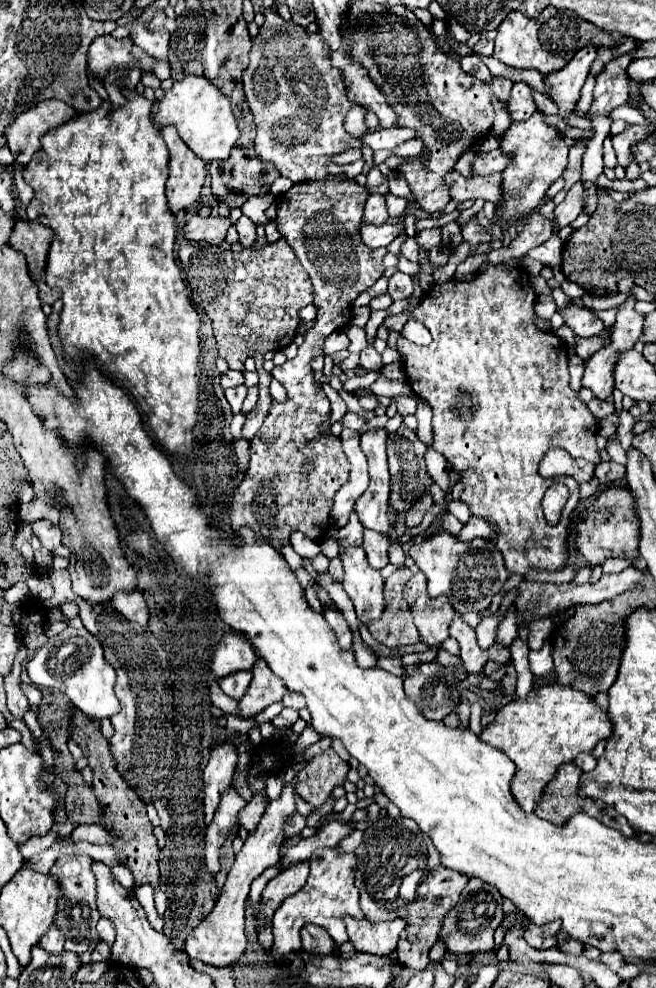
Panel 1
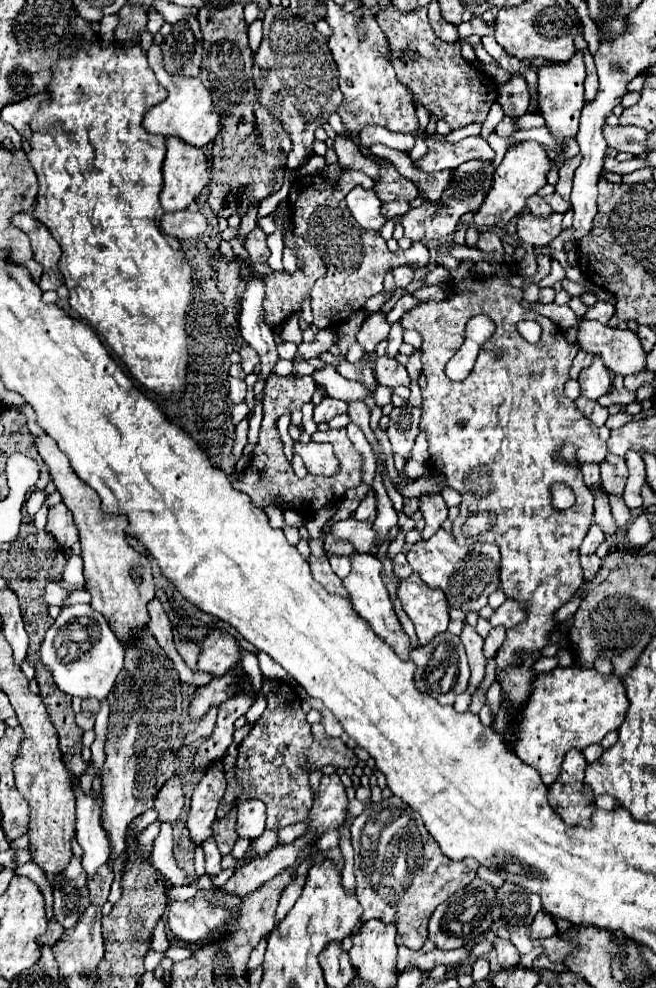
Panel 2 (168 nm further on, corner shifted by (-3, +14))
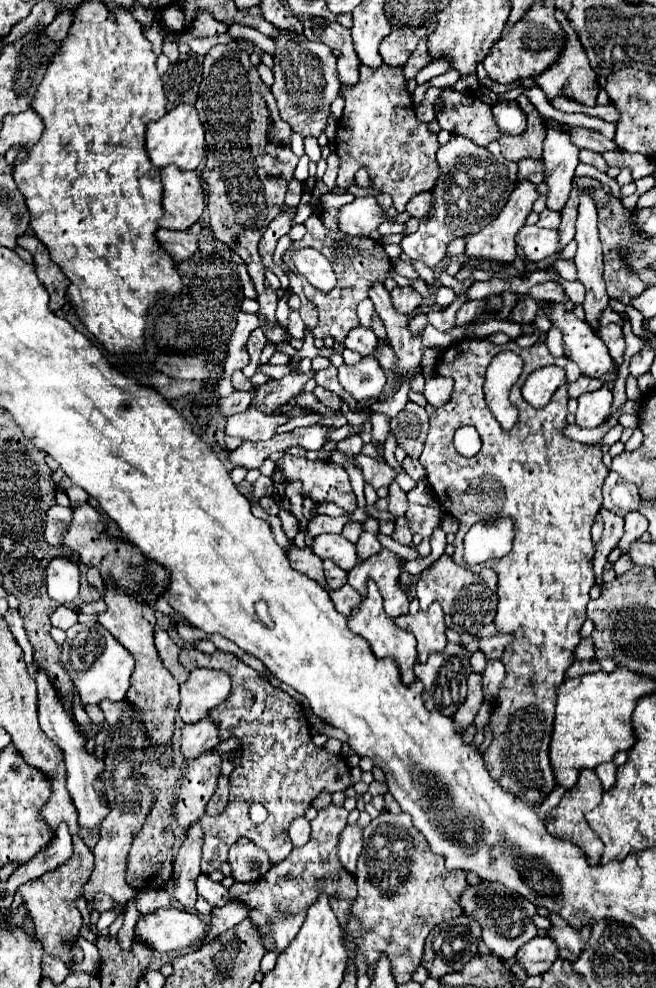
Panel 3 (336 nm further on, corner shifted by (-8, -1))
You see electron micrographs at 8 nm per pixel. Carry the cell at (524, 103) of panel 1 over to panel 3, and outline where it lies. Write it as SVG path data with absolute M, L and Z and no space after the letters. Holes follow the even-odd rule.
M510 100L510 102L500 102L492 106L492 112L496 116L498 128L504 134L522 134L526 130L526 114L524 110L518 106L518 102Z

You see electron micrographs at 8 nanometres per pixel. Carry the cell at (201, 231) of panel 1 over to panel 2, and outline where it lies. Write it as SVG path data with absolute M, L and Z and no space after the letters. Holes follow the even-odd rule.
M185 209L185 211L175 211L175 213L165 213L159 221L159 227L167 235L183 241L183 239L195 239L203 235L207 229L207 219L199 211L191 213Z

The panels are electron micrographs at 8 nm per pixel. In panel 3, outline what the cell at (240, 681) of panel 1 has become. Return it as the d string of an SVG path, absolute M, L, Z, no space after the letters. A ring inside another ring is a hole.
M206 716L196 724L186 724L182 728L182 754L186 758L198 758L202 752L208 752L220 744L218 724Z

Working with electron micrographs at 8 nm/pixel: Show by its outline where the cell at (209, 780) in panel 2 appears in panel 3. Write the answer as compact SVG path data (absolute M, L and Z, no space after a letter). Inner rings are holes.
M196 820L186 834L184 844L178 850L178 856L174 860L174 896L180 900L188 910L194 908L196 904L196 878L202 874L200 870L200 860L202 860L202 842L204 842L204 832L200 826L200 820Z

